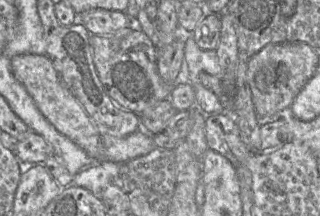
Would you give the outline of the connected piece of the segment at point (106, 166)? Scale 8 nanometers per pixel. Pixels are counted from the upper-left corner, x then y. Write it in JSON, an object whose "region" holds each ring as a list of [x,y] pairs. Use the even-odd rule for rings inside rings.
{"region":[[[104,160],[96,165],[85,166],[73,176],[72,185],[100,195],[108,185],[119,182],[119,172],[120,164]]]}

